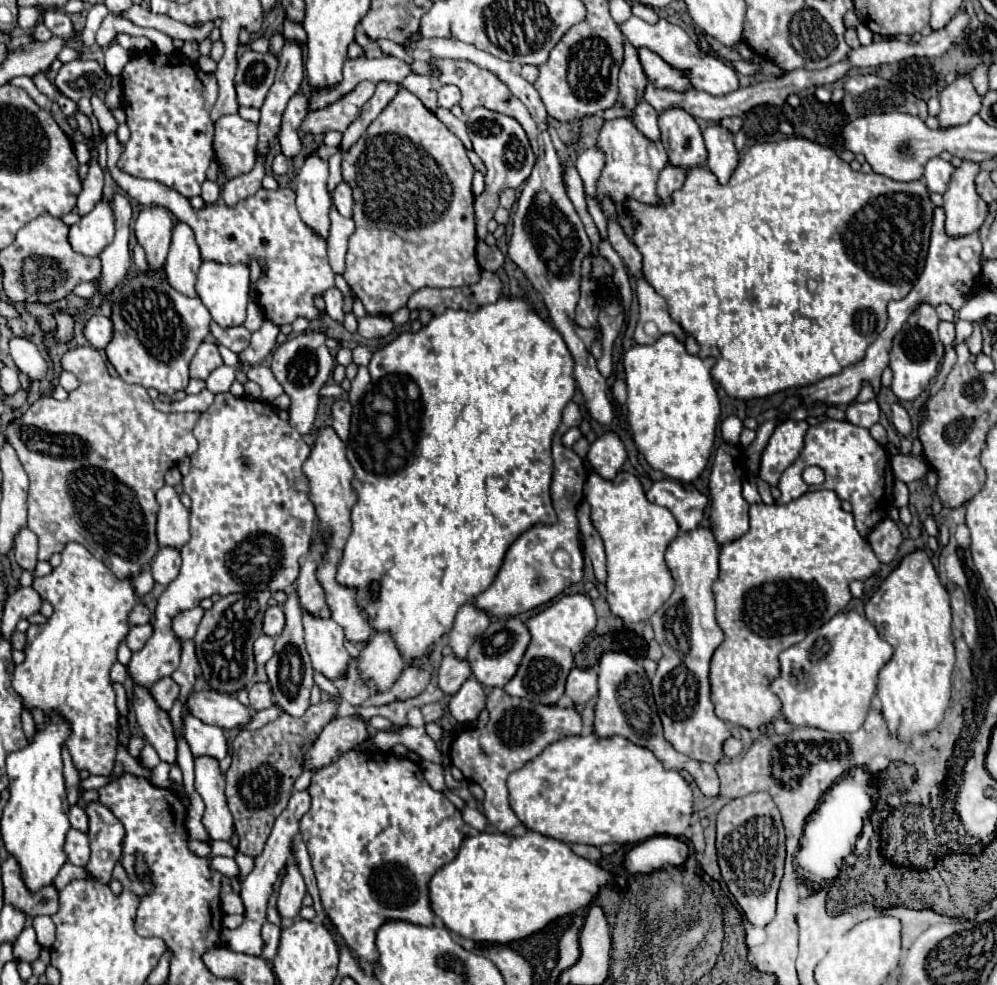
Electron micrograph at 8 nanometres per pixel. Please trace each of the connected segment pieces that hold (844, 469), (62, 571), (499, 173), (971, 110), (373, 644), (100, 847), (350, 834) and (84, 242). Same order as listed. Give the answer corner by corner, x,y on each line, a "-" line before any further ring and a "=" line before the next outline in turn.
827,419
817,427
809,427
801,455
781,475
781,481
777,485
781,491
781,497
775,503
783,505
783,503
789,503
791,499
797,499
809,493
811,489
817,489
807,485
801,479
803,467
807,465
817,465
825,471
825,483
819,487
833,489
839,495
839,499
849,501
853,505
855,525
863,537
867,537
867,533
881,519
887,517
889,513
887,509
893,505
893,471
891,471
885,449
869,435
869,429
855,427
847,421
835,421
835,419
=
69,543
61,551
61,565
55,567
47,577
35,579
33,589
53,605
53,615
45,625
31,625
27,629
27,645
25,645
25,661
15,665
13,671
13,689
23,699
23,707
27,711
41,709
45,719
51,715
61,715
63,721
69,723
71,735
65,741
73,765
77,771
89,771
91,775
109,775
115,763
117,751
117,705
115,691
111,687
109,671
117,661
117,647
125,639
129,625
127,615
137,603
137,595
131,587
131,581
117,579
109,567
105,567
99,559
95,559
87,547
79,543
=
475,107
467,117
467,133
473,143
473,151
481,157
485,165
485,191
475,197
475,223
477,223
477,239
485,239
487,235
487,223
493,219
495,209
499,207
499,195
505,189
517,189
521,187
527,177
531,175
531,169
535,165
535,155
531,151
529,139
523,131
523,127
507,115
489,111
485,107
=
959,73
957,79
939,93
939,99
941,127
967,123
981,109
981,97
975,93
975,87
971,85
971,77
967,73
=
375,633
367,645
361,645
357,665
361,681
365,685
373,681
377,691
389,691
405,669
405,661
389,633
=
91,803
85,807
89,817
89,839
91,839
91,859
85,865
89,873
87,879
101,881
107,885
111,881
113,867
121,859
121,839
125,835
123,825
115,815
101,803
=
349,749
347,753
343,753
339,757
339,761
331,763
329,767
325,769
319,769
313,779
311,779
311,785
309,785
309,795
311,795
311,809
301,817
299,821
299,833
303,837
303,841
307,841
307,851
309,851
309,857
311,857
311,863
313,863
313,871
315,871
315,877
317,877
317,887
319,887
319,893
321,893
321,903
323,903
323,909
327,913
327,917
331,919
331,923
335,925
337,933
345,939
347,947
355,953
355,957
361,957
365,959
367,963
375,963
377,961
377,953
375,953
375,933
377,929
381,927
381,923
389,921
389,919
401,919
401,921
411,921
415,925
431,925
433,923
433,911
429,907
429,897
427,897
427,885
429,885
429,879
433,877
433,873
437,869
441,869
443,865
451,863
457,853
459,853
459,847
461,847
461,841
463,841
463,819
461,819
461,811
451,805
451,801
439,793
439,791
433,791
429,787
429,783
425,781
423,777
423,770
416,762
411,761
405,757
397,757
391,755
391,753
385,753
385,751
357,751
357,749
=
99,201
95,209
81,217
79,223
71,225
69,243
83,255
99,255
115,235
115,213
109,201

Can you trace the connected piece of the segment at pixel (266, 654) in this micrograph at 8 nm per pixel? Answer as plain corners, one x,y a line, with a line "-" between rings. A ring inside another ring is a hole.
261,635
257,641
255,641
255,661
257,661
257,667
261,669
271,657
273,657
273,653
275,653
275,641
273,641
273,637
269,637
269,635

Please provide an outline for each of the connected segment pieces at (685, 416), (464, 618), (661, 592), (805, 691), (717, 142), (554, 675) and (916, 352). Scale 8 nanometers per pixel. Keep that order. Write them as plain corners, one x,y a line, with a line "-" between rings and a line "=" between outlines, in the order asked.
671,333
659,337
653,345
633,345
623,357
627,383
627,423
631,427
633,441
647,463
669,479
689,483
701,475
709,461
721,419
720,400
711,379
713,365
713,357
689,355
685,351
685,345
=
473,601
465,603
455,617
453,629
449,631
449,645
453,649
453,655
459,659
467,657
471,643
475,641
475,637
479,637
479,633
487,629
489,623
491,617
485,611
477,609
=
621,471
617,473
615,479
607,481
599,477
597,473
591,473
587,483
585,483
585,499
591,505
591,519
595,529
599,531
603,543
605,543
605,553
607,553
607,603
613,611
613,615
621,617
623,621
637,623
637,621
647,621
671,595
675,587
675,579
671,577
671,571
667,569
665,563
665,549
669,541
679,533
679,525
673,517
673,513
665,507
653,505
647,501
645,491
641,481
627,473
=
855,611
837,613
801,643
781,651
781,671
769,689
781,699
781,715
795,727
815,727
829,733
857,731
871,707
879,669
891,659
893,647
=
713,123
703,131
703,139
709,153
707,167
717,175
719,183
727,183
739,165
739,151
735,149
733,133
719,123
=
575,593
575,595
563,595
547,605
537,615
529,617
527,627
531,631
531,643
525,651
525,657
519,665
519,671
515,677
505,685
505,691
515,697
525,697
535,703
553,705
559,701
559,697
565,691
565,679
573,667
573,655
581,649
583,639
595,629
597,617
593,603
587,595
=
919,305
919,309
911,313
905,329
901,329
895,335
889,367
893,369
891,389
899,399
905,399
905,401
915,399
929,385
931,377
937,373
939,363
943,359
943,343
937,337
937,323
939,323
939,317
935,307

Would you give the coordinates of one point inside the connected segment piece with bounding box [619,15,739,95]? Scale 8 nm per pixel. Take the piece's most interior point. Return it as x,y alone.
708,72

